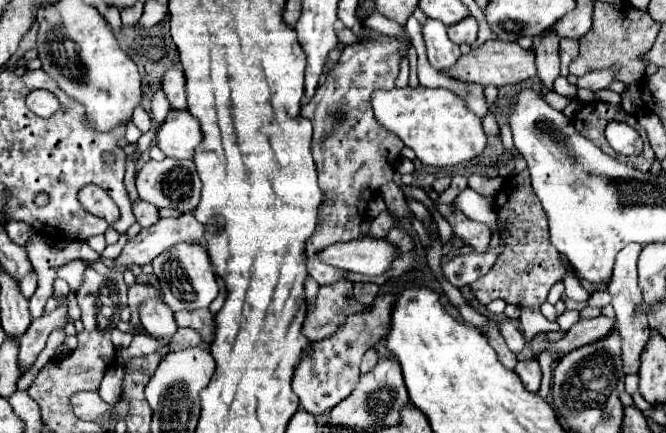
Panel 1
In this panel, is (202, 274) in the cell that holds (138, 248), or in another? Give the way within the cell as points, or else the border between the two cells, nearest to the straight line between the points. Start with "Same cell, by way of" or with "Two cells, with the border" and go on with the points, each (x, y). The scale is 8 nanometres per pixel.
Two cells, with the border (151, 264), (154, 261), (154, 258), (157, 258), (160, 254), (163, 254), (172, 246), (180, 245), (182, 242), (187, 243), (187, 245), (203, 244)

